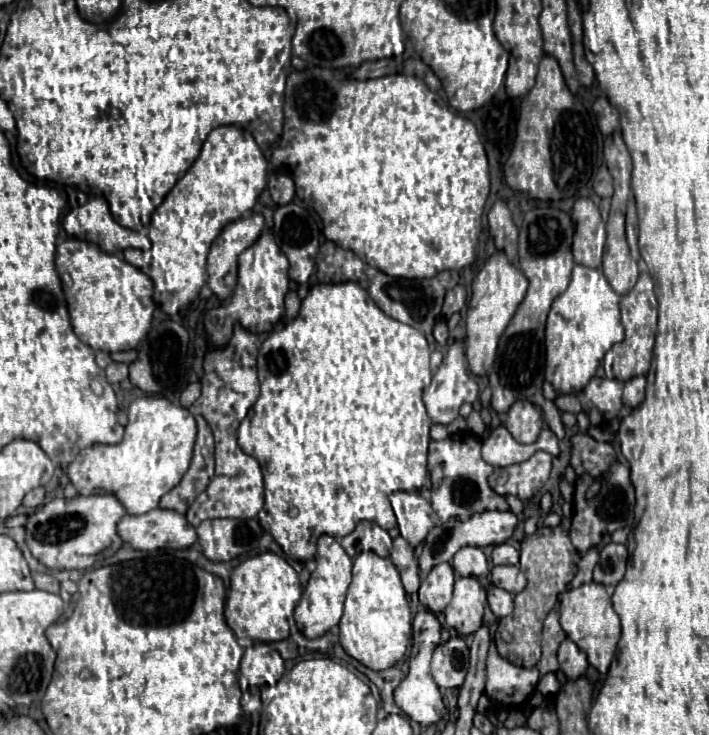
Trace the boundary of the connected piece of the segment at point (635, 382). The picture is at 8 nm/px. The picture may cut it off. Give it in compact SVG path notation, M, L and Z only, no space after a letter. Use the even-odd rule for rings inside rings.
M636 376L630 378L624 386L624 404L634 408L644 400L644 390L646 390L646 378L644 376Z

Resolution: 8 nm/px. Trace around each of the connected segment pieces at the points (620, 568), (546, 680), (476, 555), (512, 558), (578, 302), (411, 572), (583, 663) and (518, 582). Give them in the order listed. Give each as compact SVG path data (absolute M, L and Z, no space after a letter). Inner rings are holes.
M606 544L600 552L600 560L594 568L594 580L604 586L616 586L626 572L628 550L624 544Z
M554 674L542 676L540 682L538 682L538 690L540 690L544 696L548 696L548 694L557 694L560 690L560 684L557 677L554 676Z
M464 546L454 556L454 570L460 576L474 576L484 580L490 574L488 565L484 552L476 546Z
M498 544L492 550L494 564L518 564L518 550L510 544Z
M580 264L574 266L570 286L552 302L548 324L546 324L546 380L554 386L556 392L578 394L588 384L588 380L596 374L598 364L602 362L604 354L612 348L612 344L622 342L624 328L620 322L618 302L620 302L620 296L610 288L602 270L580 266Z
M398 536L394 540L394 548L390 552L390 558L400 572L404 590L408 594L416 594L420 588L420 576L418 576L418 562L414 556L414 548L402 536Z
M566 638L560 644L560 648L558 648L558 662L560 662L560 668L562 668L562 672L566 674L568 680L580 678L586 672L586 668L588 668L586 654L570 638Z
M494 566L492 584L508 590L510 594L518 594L526 588L526 576L518 566Z

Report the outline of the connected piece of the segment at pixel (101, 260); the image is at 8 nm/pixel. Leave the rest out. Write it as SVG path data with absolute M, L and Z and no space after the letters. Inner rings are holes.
M70 238L62 242L56 250L56 270L62 280L62 290L66 296L70 322L76 336L94 350L120 352L134 350L138 342L150 330L154 302L152 302L152 280L96 244Z

